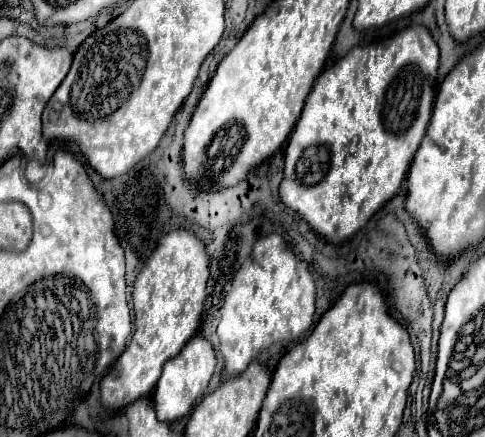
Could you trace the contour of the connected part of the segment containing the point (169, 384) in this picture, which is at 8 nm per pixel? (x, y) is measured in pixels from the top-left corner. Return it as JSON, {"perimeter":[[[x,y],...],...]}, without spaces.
{"perimeter":[[[195,335],[181,349],[181,353],[177,357],[171,357],[163,367],[163,375],[157,383],[155,397],[153,397],[157,417],[161,421],[177,421],[177,419],[185,417],[193,409],[197,399],[203,397],[207,383],[213,375],[213,369],[215,369],[215,349],[211,345],[211,341],[205,339],[203,335]]]}

